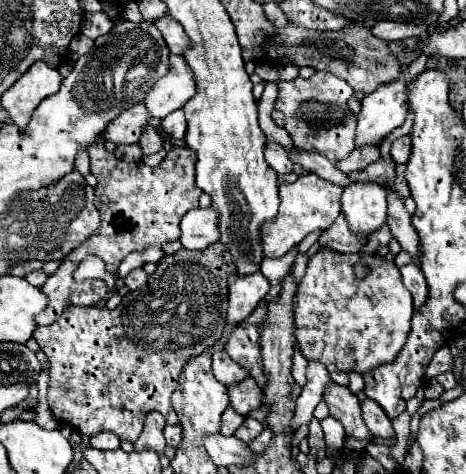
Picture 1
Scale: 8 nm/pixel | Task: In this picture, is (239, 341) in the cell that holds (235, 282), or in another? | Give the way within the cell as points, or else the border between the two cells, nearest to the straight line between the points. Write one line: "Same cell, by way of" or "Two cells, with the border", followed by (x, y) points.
Two cells, with the border (235, 327), (248, 318), (257, 308), (257, 305), (265, 299)

